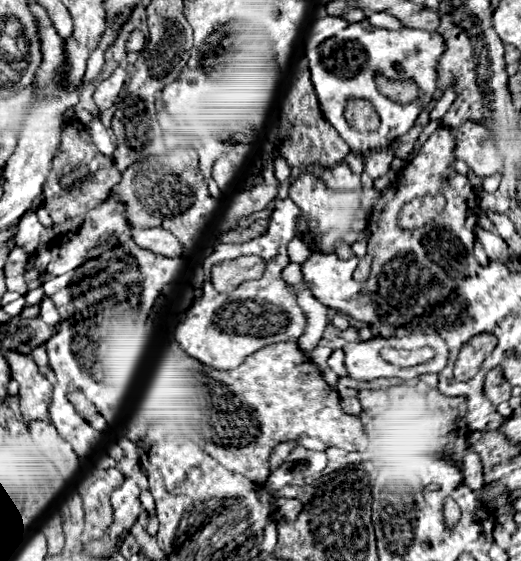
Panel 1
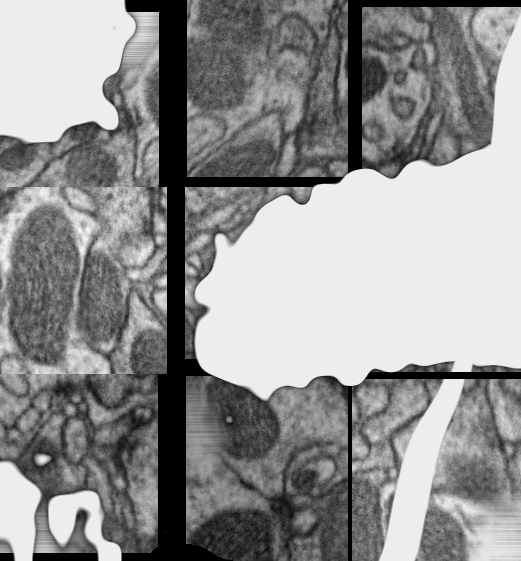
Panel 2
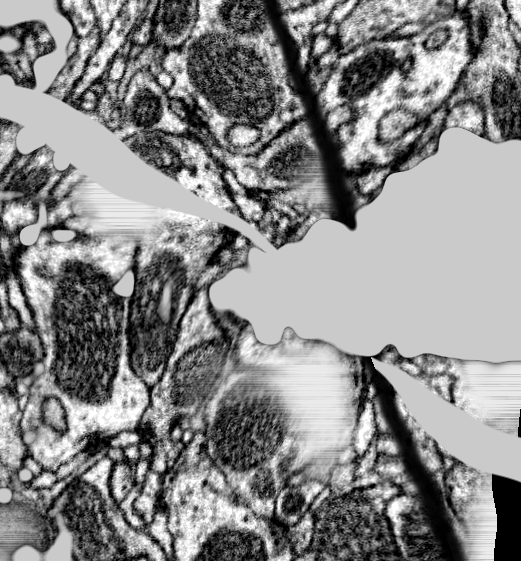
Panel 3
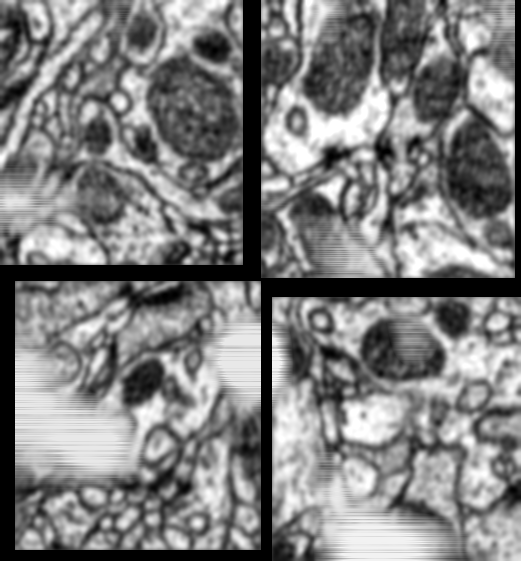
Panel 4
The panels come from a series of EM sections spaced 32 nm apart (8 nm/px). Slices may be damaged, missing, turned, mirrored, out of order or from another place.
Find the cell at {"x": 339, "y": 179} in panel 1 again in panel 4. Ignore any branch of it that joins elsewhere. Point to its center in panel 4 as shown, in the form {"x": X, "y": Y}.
{"x": 93, "y": 496}

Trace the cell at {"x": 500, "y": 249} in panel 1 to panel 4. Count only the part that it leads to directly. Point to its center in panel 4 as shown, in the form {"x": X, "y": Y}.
{"x": 497, "y": 322}

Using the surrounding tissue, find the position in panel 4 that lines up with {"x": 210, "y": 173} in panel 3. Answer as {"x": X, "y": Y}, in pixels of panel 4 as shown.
{"x": 152, "y": 208}

